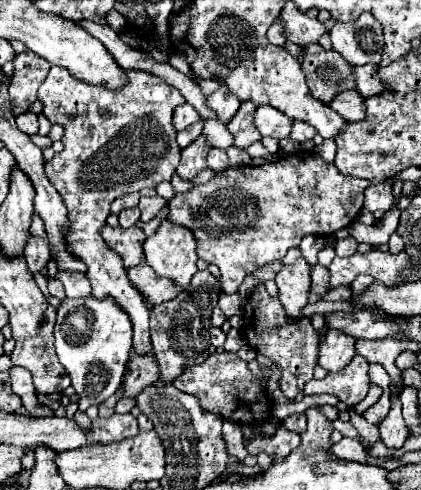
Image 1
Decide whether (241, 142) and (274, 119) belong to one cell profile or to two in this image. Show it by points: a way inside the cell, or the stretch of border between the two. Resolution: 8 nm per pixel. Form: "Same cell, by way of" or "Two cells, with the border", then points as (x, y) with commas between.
Two cells, with the border (257, 107), (254, 116), (254, 124), (256, 125), (256, 128), (260, 131), (260, 134), (263, 137)

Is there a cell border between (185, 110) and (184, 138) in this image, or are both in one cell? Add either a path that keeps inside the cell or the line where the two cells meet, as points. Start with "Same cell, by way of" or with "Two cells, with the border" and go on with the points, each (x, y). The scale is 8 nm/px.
Two cells, with the border (177, 131), (185, 130), (188, 126), (195, 124), (198, 120), (201, 119)

